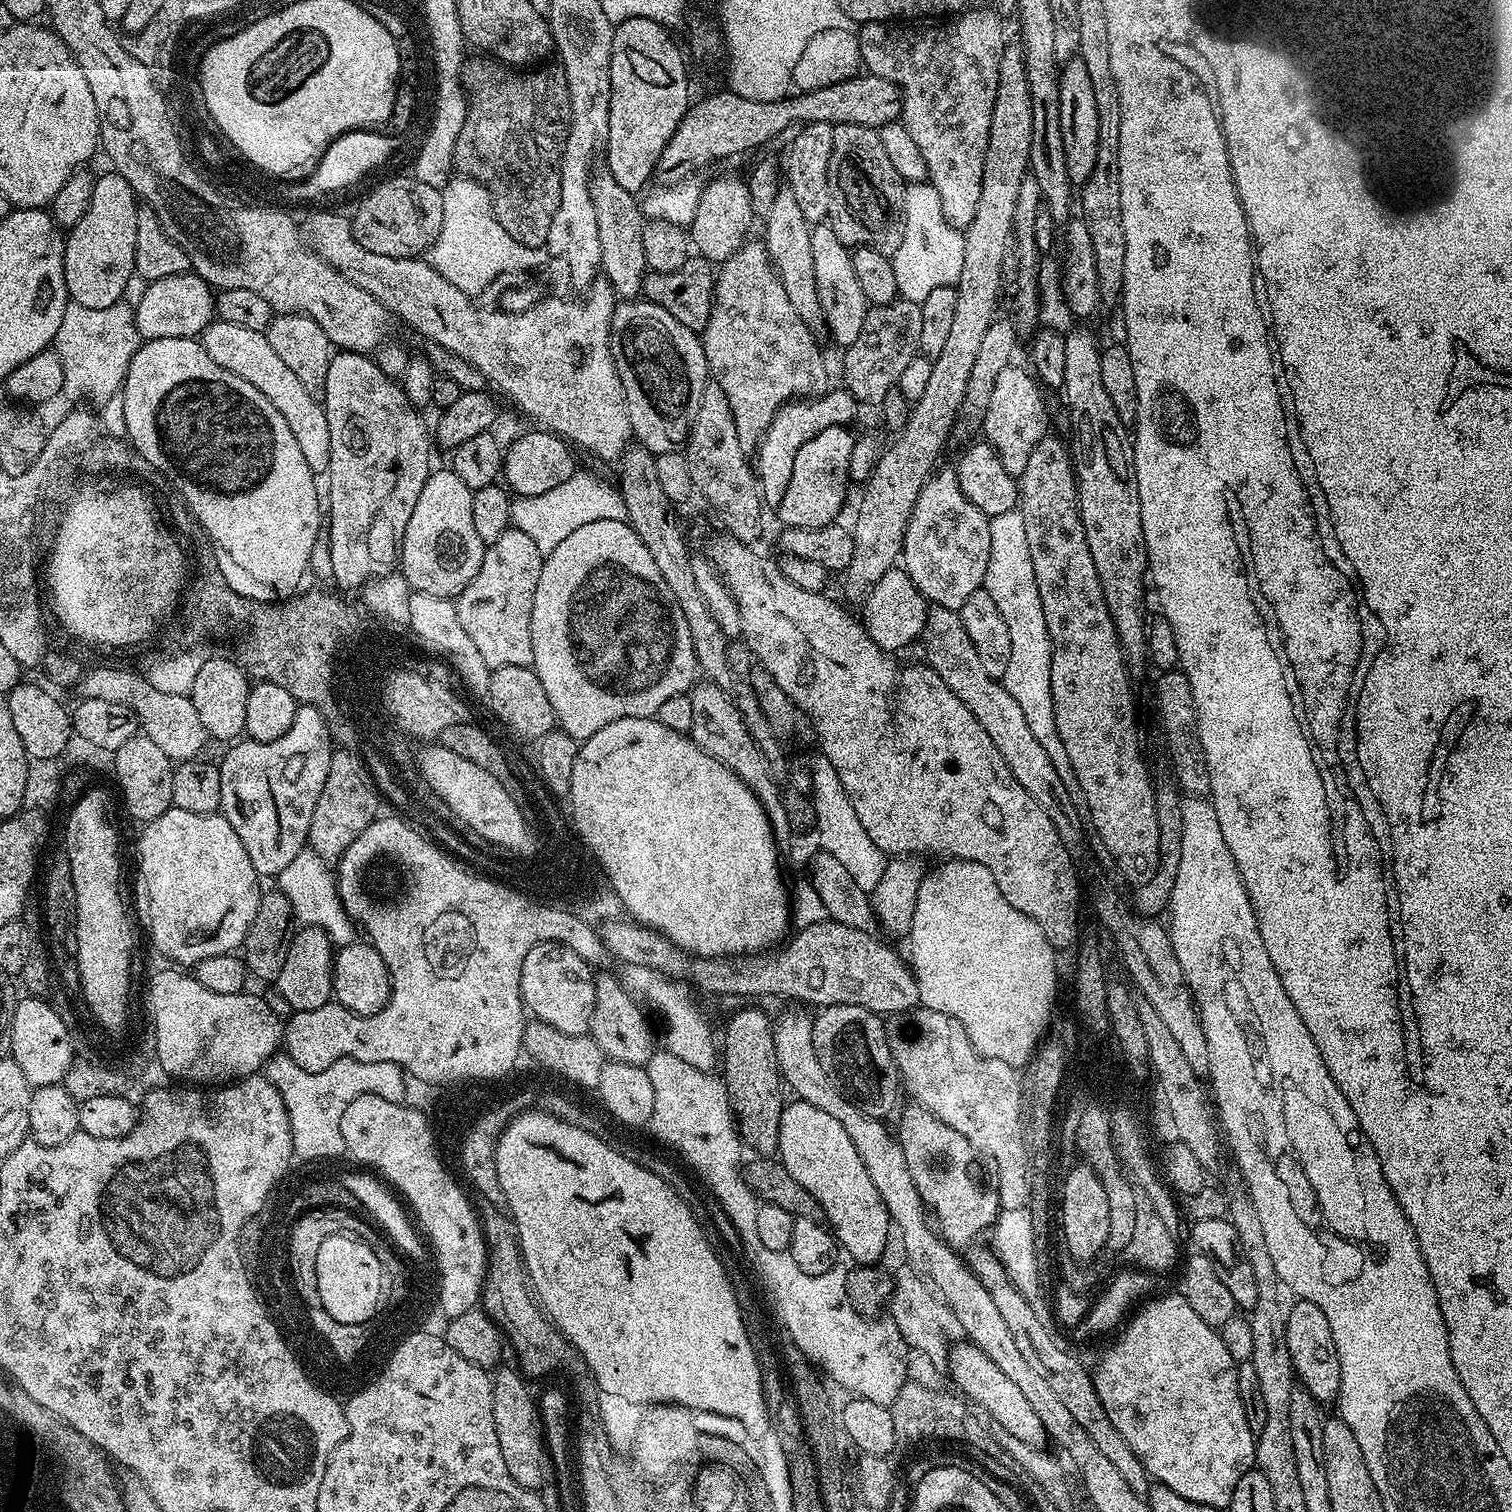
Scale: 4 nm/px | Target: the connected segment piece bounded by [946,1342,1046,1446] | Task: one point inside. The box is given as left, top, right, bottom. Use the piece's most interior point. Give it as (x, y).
(974, 1373)

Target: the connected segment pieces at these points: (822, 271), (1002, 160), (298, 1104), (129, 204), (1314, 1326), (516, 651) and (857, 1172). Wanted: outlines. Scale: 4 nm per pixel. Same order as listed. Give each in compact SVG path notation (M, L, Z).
M820 222L812 228L812 245L814 246L814 278L818 278L818 298L822 302L824 324L832 331L834 339L840 346L847 346L862 334L862 322L866 322L869 310L868 300L862 294L862 286L858 286L858 278L854 275L852 253L849 245L844 244L834 234L831 224Z
M1009 43L1005 47L998 62L998 90L994 98L994 114L990 118L990 138L986 146L986 158L982 166L982 194L978 194L978 210L974 210L974 218L963 229L964 253L962 254L962 274L954 285L956 301L954 302L954 319L950 321L950 335L942 346L942 354L932 360L930 379L922 398L918 398L908 414L906 426L899 429L896 441L888 449L879 453L876 465L872 467L866 483L863 485L864 497L860 500L860 509L856 512L856 524L851 525L854 538L854 558L850 558L850 566L846 569L848 581L844 584L844 592L850 599L859 601L873 584L886 574L886 570L897 567L904 550L904 535L910 522L910 514L914 510L914 502L918 502L918 494L922 486L937 467L936 459L944 448L944 442L953 433L957 413L960 412L962 398L966 394L966 382L970 382L970 370L974 370L974 361L978 359L978 349L986 330L990 330L992 321L998 315L996 302L1000 298L1000 279L1004 276L1004 247L1009 247L1013 239L1012 223L1014 222L1014 202L1018 202L1018 186L1024 176L1029 175L1028 159L1032 145L1032 115L1030 114L1030 82L1026 82L1026 62L1024 50L1019 43Z
M277 1054L266 1065L268 1081L282 1094L284 1105L290 1118L290 1130L296 1135L296 1144L304 1156L327 1155L331 1158L344 1156L346 1149L342 1142L342 1113L346 1106L362 1094L378 1094L391 1104L401 1103L404 1097L406 1073L394 1062L358 1062L339 1060L326 1070L311 1072L302 1070L294 1058L287 1054Z
M109 170L105 176L102 174L96 176L96 185L94 186L94 198L90 198L90 206L86 210L86 214L82 218L82 222L75 224L67 233L64 241L64 277L66 278L66 286L68 287L68 294L73 304L81 304L87 308L94 310L102 310L106 306L114 306L121 303L124 291L128 288L128 283L134 280L134 273L136 267L134 266L134 234L138 234L138 226L136 225L136 209L138 207L138 197L136 192L130 186L130 182L126 178L122 178L119 172Z
M1296 1300L1289 1307L1288 1321L1286 1322L1286 1346L1290 1350L1290 1362L1296 1371L1296 1379L1299 1387L1306 1389L1312 1397L1321 1405L1335 1401L1340 1395L1340 1363L1338 1362L1338 1350L1334 1346L1334 1334L1330 1334L1330 1322L1326 1322L1326 1314L1314 1306L1314 1302Z
M509 526L502 535L498 537L498 542L487 545L482 558L482 566L478 574L462 590L460 596L455 597L458 619L462 621L462 626L466 634L474 641L474 646L486 658L488 668L501 668L502 666L529 666L534 658L532 649L532 611L534 610L534 590L538 590L538 574L542 574L545 553L534 546L534 538L522 534L522 530Z
M793 1099L785 1103L784 1112L780 1115L778 1142L780 1163L794 1178L794 1182L806 1186L806 1190L818 1198L818 1206L822 1206L824 1220L835 1236L837 1245L843 1251L845 1248L856 1259L857 1265L875 1265L876 1259L888 1248L888 1231L891 1233L894 1225L888 1217L886 1202L882 1202L882 1194L878 1194L870 1174L866 1174L866 1166L862 1166L862 1158L858 1158L858 1150L854 1150L854 1142L850 1142L845 1128L830 1114L818 1110L818 1106L810 1106L810 1102L805 1100Z

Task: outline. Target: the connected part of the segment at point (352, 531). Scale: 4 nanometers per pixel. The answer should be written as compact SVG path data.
M340 350L333 355L327 367L322 403L330 429L331 450L330 466L326 473L326 512L330 514L330 520L326 522L326 535L331 554L330 574L340 587L358 590L371 579L389 575L399 563L406 525L422 494L426 478L432 471L432 434L429 429L426 430L421 411L406 398L403 385L384 374L375 359L365 353Z

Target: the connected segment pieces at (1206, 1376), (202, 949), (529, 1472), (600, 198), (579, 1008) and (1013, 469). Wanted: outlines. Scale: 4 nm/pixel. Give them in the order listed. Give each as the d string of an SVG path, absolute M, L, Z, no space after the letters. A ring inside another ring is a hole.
M1156 1294L1143 1301L1127 1317L1120 1334L1101 1354L1092 1372L1094 1390L1098 1390L1098 1398L1110 1422L1114 1422L1114 1430L1130 1442L1130 1450L1144 1463L1155 1483L1174 1490L1174 1494L1182 1494L1182 1498L1190 1498L1190 1502L1227 1509L1238 1478L1253 1471L1256 1437L1246 1423L1242 1394L1238 1394L1238 1362L1230 1358L1226 1342L1222 1342L1217 1329L1198 1318L1182 1294Z
M171 807L167 808L158 818L150 820L149 824L142 828L140 834L138 840L142 844L142 854L138 873L144 879L145 886L148 887L148 928L152 931L153 946L168 959L165 961L176 966L194 966L198 962L202 962L202 958L214 958L218 954L227 952L235 953L244 943L246 930L250 930L250 922L254 922L254 914L258 914L262 880L257 876L254 866L250 866L250 854L246 854L246 846L242 846L242 842L238 842L238 834L234 834L234 826L230 826L230 822L223 814L211 816L190 814L190 810L178 810Z
M500 1366L491 1373L492 1401L494 1402L494 1430L502 1450L502 1462L510 1476L524 1489L542 1492L554 1480L554 1465L544 1439L537 1401L528 1393L529 1381L515 1367Z
M607 166L597 167L593 171L590 198L594 202L594 214L598 217L598 246L602 246L600 272L603 279L612 283L617 297L639 297L648 268L646 250L642 246L646 217L641 201L630 190L622 190Z
M558 942L536 944L526 954L520 971L520 999L527 1011L544 1024L554 1026L562 1034L582 1036L594 1018L594 968L570 947Z
M1013 362L1005 366L994 378L994 390L990 390L990 406L984 411L983 439L1002 458L1002 466L1017 478L1026 470L1026 458L1030 450L1049 431L1048 412L1044 409L1041 385L1027 367L1019 368Z

